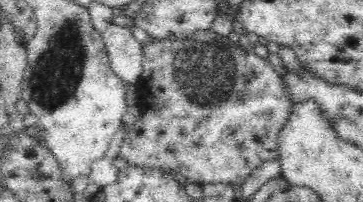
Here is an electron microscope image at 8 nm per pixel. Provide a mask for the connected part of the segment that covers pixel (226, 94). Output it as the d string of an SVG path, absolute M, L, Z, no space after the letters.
M210 29L196 32L185 40L172 41L152 38L149 43L143 43L143 73L137 83L137 91L142 114L127 129L118 155L127 160L129 164L162 169L163 171L174 170L174 172L185 176L186 180L199 185L224 183L234 186L235 184L242 185L244 180L252 174L252 170L256 170L265 160L279 158L278 136L286 124L292 104L288 86L266 59L256 55L255 50L242 49L239 44L232 43L227 36L220 36Z

